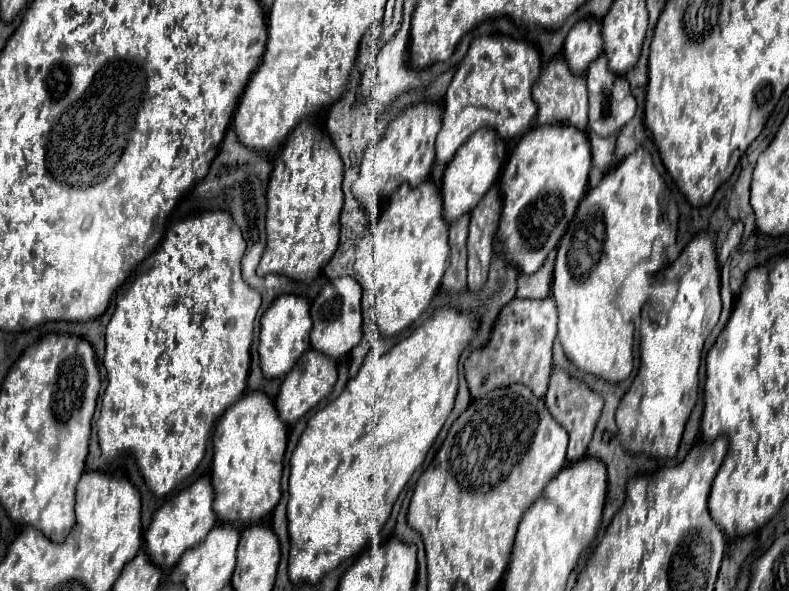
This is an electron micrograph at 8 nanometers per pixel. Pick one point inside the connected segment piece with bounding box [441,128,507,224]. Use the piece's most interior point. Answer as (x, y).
(475, 168)

